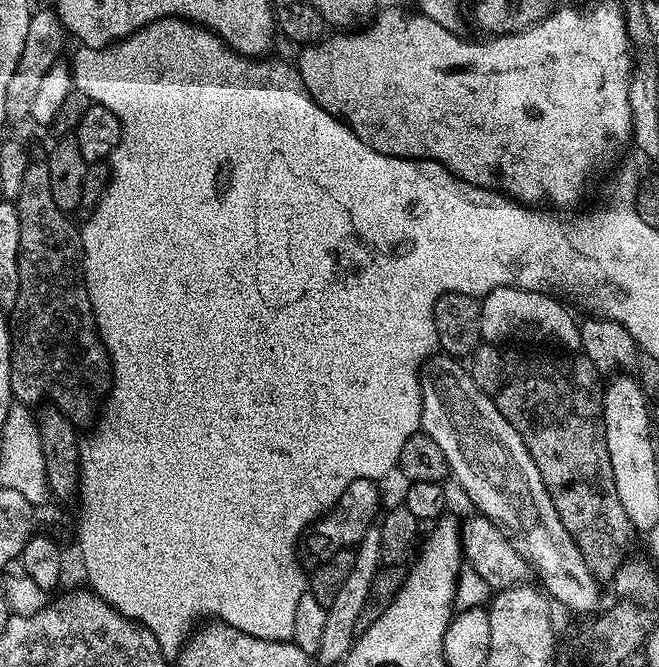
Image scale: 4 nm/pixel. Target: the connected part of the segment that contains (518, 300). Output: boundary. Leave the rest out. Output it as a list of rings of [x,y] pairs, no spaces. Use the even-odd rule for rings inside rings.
[[[496,288],[480,300],[480,334],[494,345],[500,340],[529,340],[532,346],[557,344],[560,350],[576,350],[580,348],[580,324],[568,311],[567,303],[548,292]]]

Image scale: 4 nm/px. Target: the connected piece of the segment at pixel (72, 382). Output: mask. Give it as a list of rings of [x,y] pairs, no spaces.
[[[47,162],[29,163],[26,178],[22,178],[22,190],[17,194],[15,201],[18,210],[18,226],[22,226],[22,246],[18,250],[18,278],[20,284],[16,287],[18,298],[16,305],[10,309],[11,334],[12,334],[12,369],[10,370],[10,386],[12,395],[19,403],[25,406],[40,406],[41,396],[52,396],[64,412],[72,412],[72,420],[88,420],[88,412],[92,412],[92,404],[96,404],[96,396],[108,388],[108,364],[104,364],[104,352],[100,352],[100,344],[92,340],[92,316],[88,316],[88,300],[84,300],[84,247],[80,241],[80,228],[72,225],[69,213],[60,209],[58,202],[54,202],[54,193],[50,191],[50,166]]]

